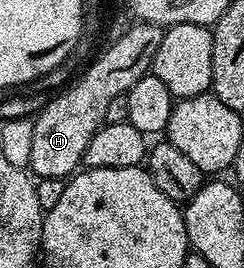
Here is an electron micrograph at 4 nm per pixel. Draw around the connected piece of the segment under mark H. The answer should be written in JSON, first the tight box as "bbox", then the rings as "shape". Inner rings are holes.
{"bbox":[27,22,164,179],"shape":[[[154,22],[134,24],[120,40],[107,47],[109,50],[101,58],[96,58],[89,64],[84,75],[81,73],[75,81],[47,99],[32,123],[34,144],[27,169],[37,179],[67,179],[77,173],[90,140],[105,125],[104,117],[110,100],[127,95],[133,84],[143,74],[151,71],[152,61],[158,52],[158,44],[162,44],[163,35],[164,30]]]}

